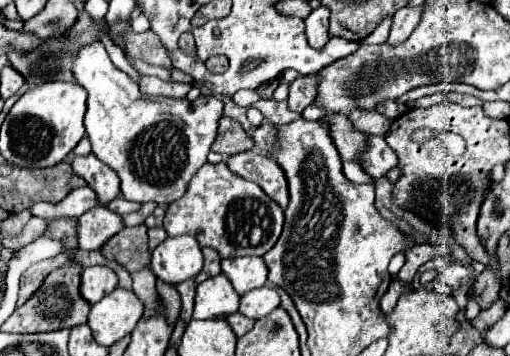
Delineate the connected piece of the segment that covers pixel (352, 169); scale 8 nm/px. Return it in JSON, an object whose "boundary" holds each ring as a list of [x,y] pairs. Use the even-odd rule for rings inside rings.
{"boundary":[[[343,162],[343,172],[353,184],[371,184],[373,182],[373,178],[367,176],[367,172],[359,168],[359,164],[355,162]]]}

